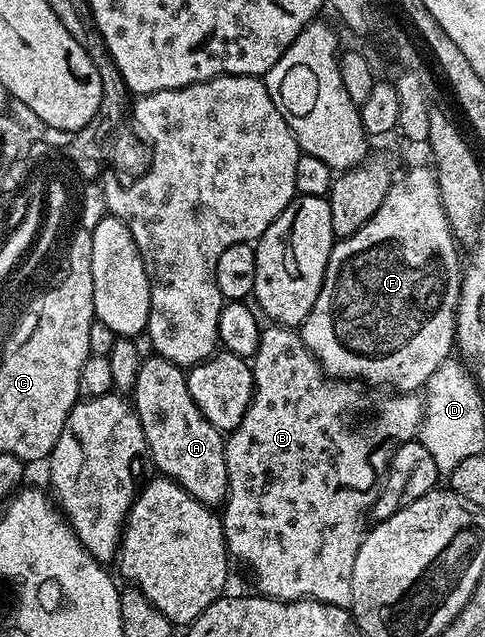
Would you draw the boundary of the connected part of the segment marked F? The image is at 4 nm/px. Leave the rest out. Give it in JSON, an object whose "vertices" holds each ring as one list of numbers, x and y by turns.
{"vertices":[[429,166,414,167,403,179,395,178,384,205,356,233,335,242,320,297,316,297,316,305,312,305,300,328,304,345,318,358,322,370,336,379,365,381,398,393,425,388,436,367,451,358,456,347,454,330,464,270,458,253,460,246,445,216,435,172]]}

